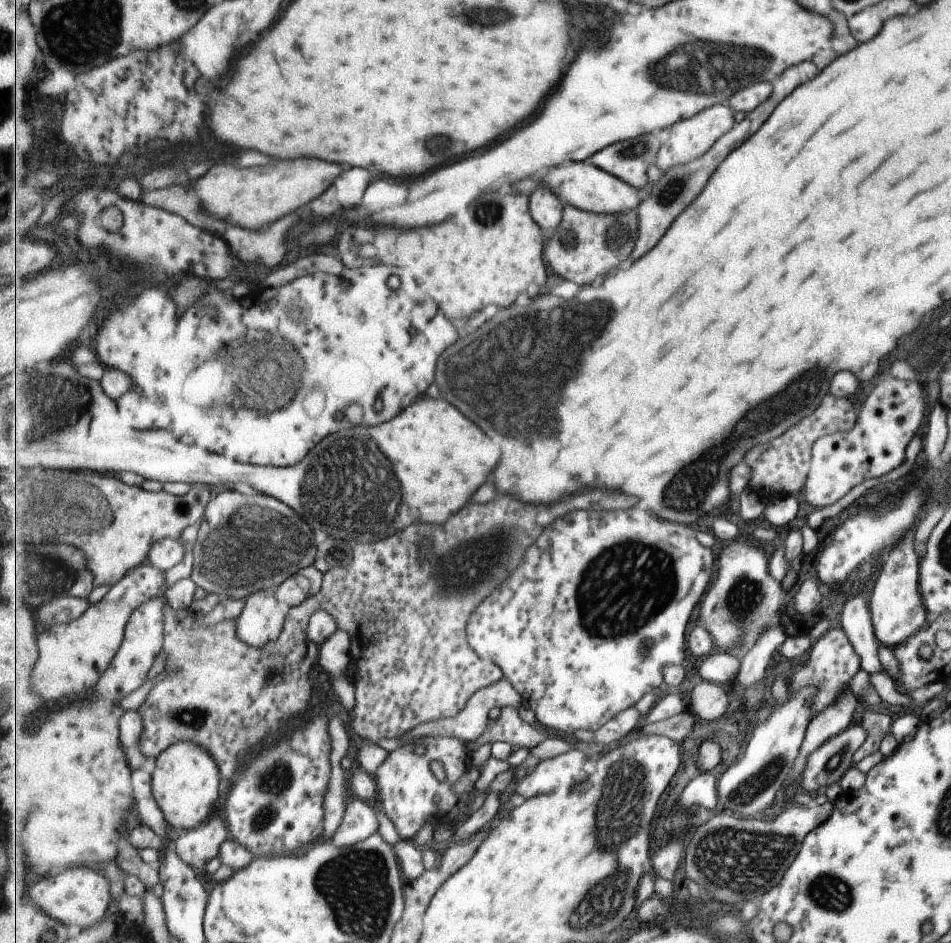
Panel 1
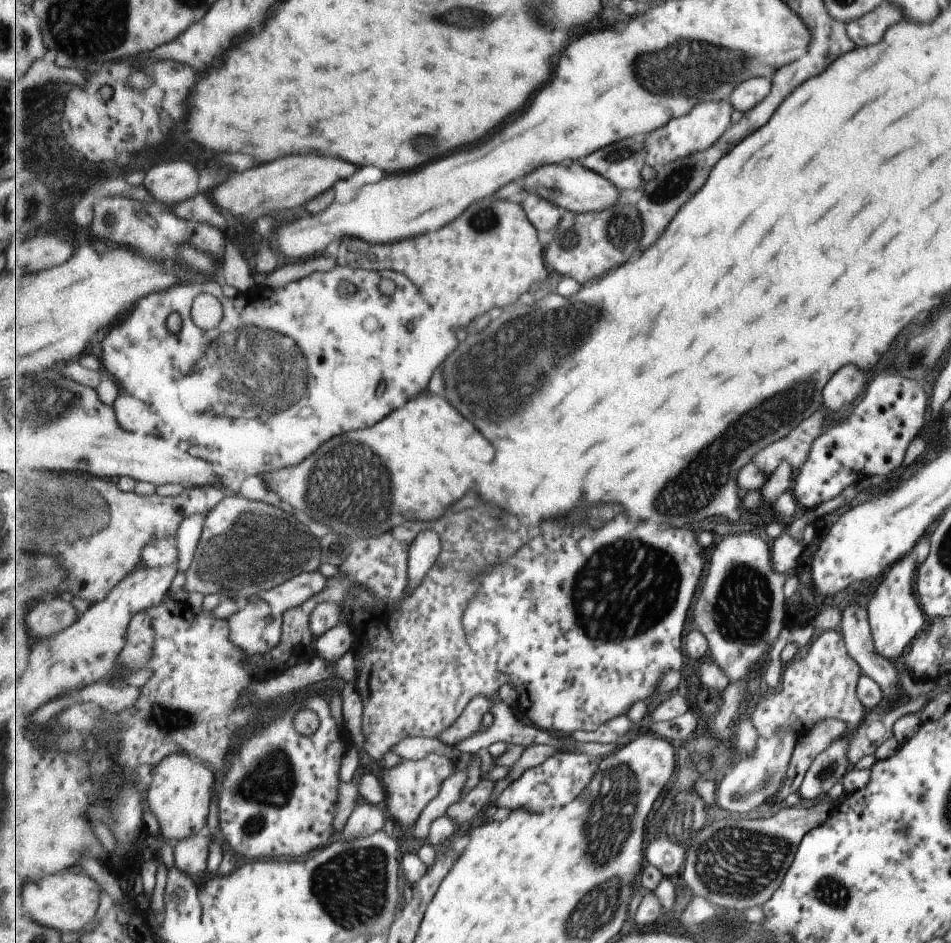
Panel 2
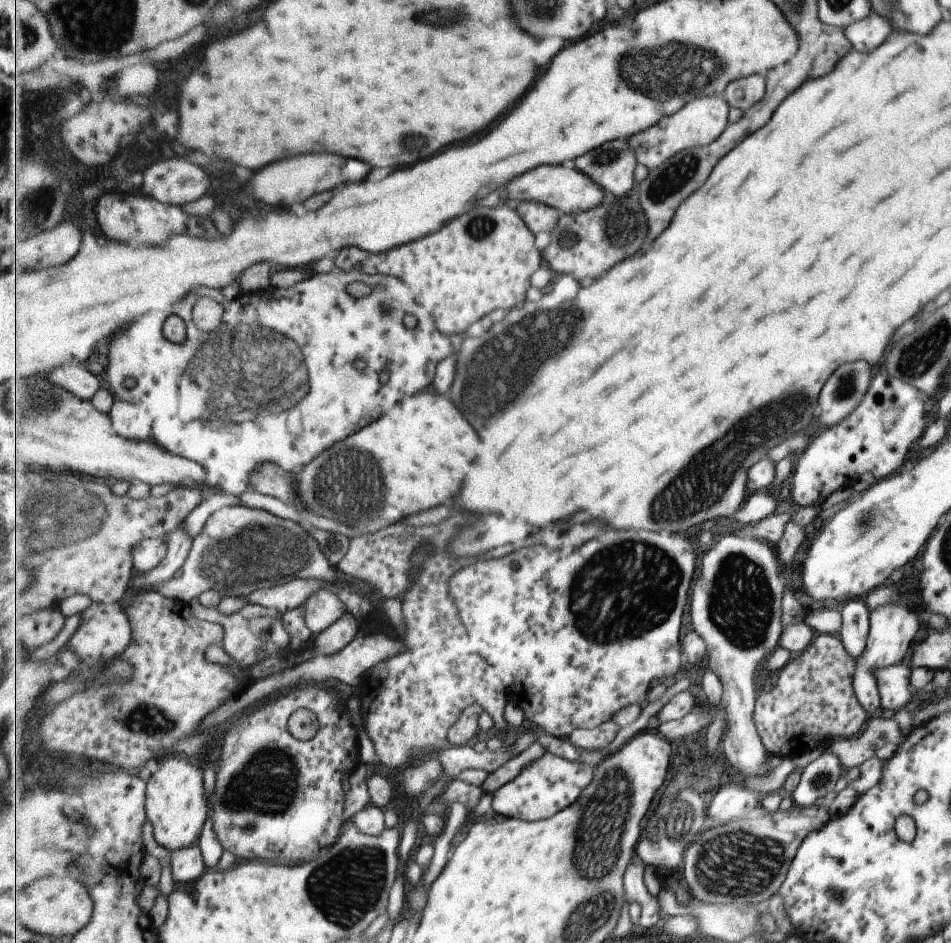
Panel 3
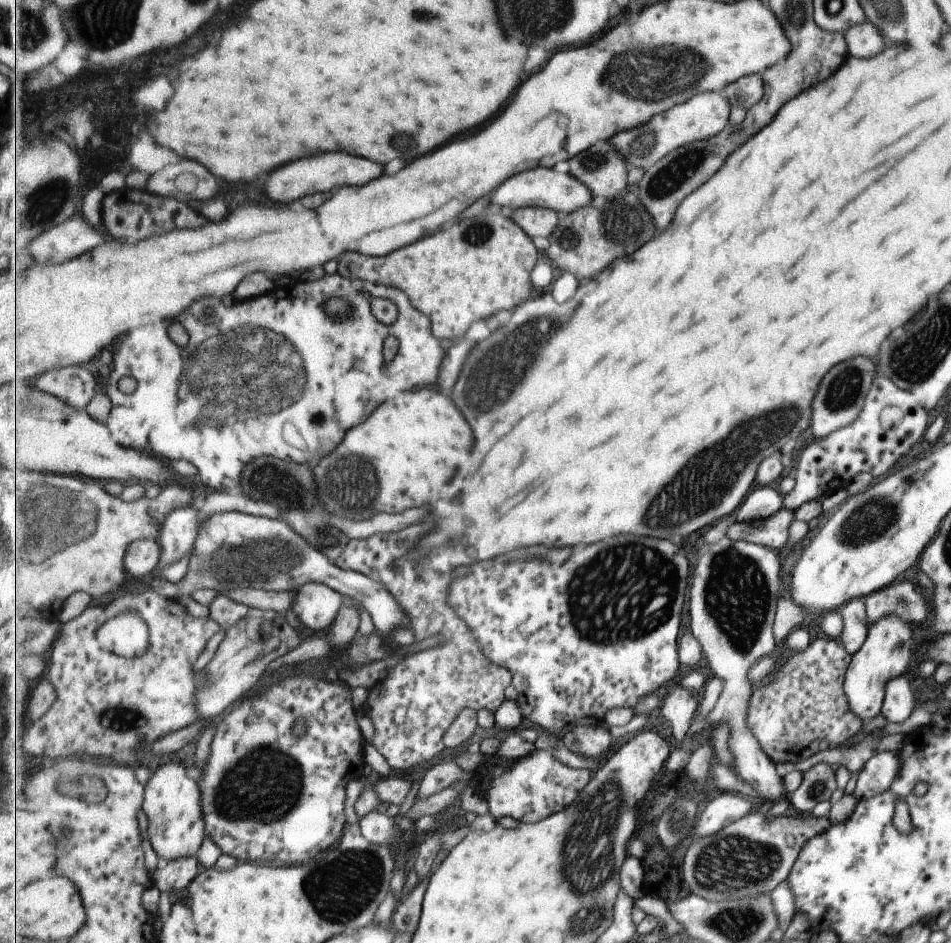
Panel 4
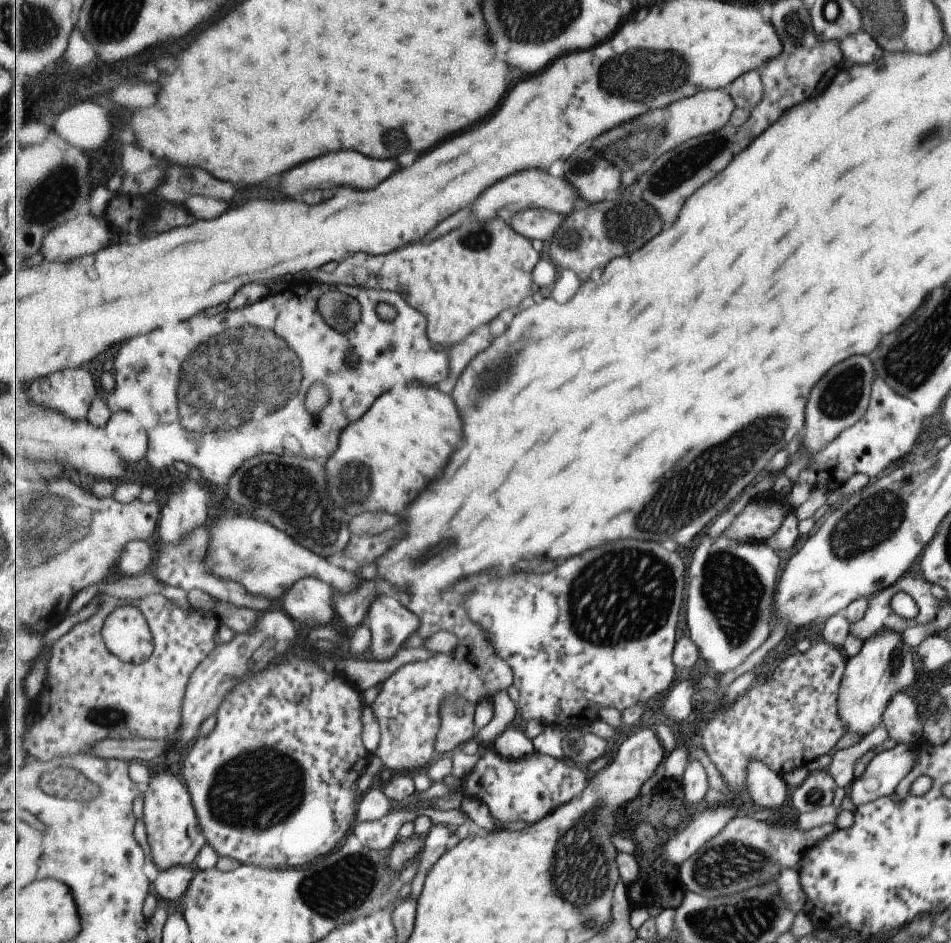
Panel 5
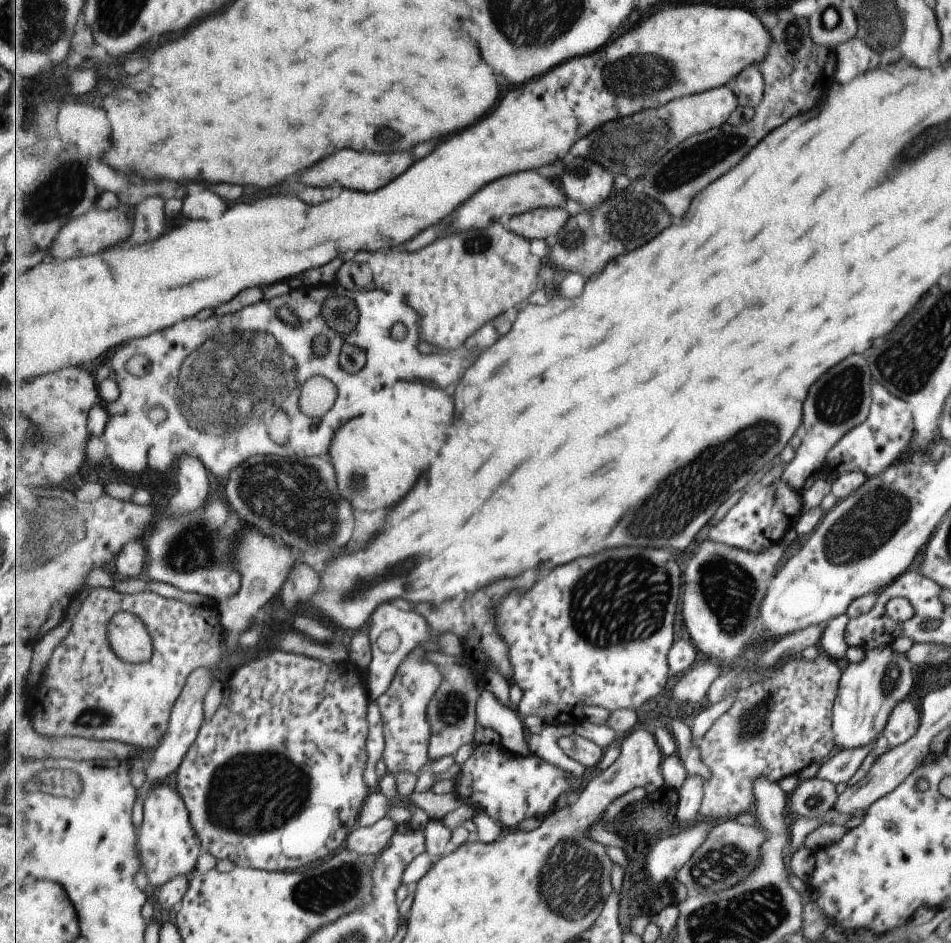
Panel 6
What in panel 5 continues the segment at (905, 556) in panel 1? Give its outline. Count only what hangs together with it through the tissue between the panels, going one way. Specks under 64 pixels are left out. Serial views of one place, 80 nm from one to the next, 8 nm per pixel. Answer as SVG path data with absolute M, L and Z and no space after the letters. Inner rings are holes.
M879 631L872 637L859 642L854 657L846 660L837 697L838 717L844 722L846 732L867 734L882 722L882 714L888 698L895 691L902 691L911 684L913 671L912 649L902 641L897 631Z

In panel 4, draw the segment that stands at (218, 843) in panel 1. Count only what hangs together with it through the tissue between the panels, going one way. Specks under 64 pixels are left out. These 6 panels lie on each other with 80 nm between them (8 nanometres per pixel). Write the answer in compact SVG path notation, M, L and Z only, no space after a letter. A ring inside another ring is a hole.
M197 855L176 858L153 874L153 886L167 893L169 890L185 890L196 880L200 871Z

